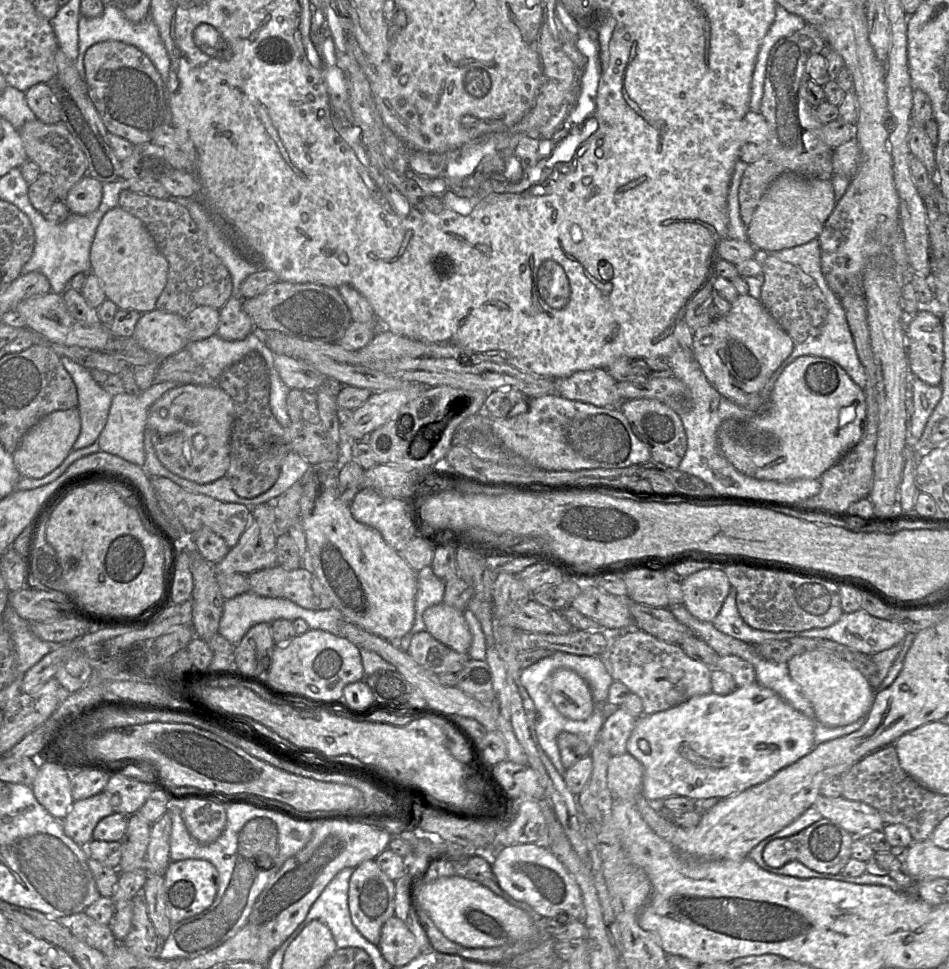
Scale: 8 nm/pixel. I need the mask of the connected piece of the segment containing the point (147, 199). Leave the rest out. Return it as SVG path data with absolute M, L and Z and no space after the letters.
M123 189L118 206L139 218L168 262L167 283L155 309L185 318L199 306L222 308L232 295L232 281L227 268L207 245L186 207L166 199Z

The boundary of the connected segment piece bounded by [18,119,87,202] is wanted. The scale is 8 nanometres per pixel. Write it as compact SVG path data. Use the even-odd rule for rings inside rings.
M34 119L26 122L18 133L28 160L37 164L41 173L53 178L57 200L64 202L69 190L87 174L87 159L81 147L62 121L45 124Z

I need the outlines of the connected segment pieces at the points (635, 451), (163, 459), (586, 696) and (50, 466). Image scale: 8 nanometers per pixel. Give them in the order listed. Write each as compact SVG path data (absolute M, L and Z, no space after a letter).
M559 395L531 398L526 412L510 418L492 418L492 430L512 452L548 471L624 468L651 460L648 445L635 435L618 407L598 407Z
M180 384L149 409L146 428L159 461L172 473L206 484L224 477L230 466L234 403L218 385Z
M567 668L555 669L546 679L547 694L556 709L572 720L585 720L594 711L594 698L586 681Z
M77 408L59 410L44 416L23 436L13 453L16 469L23 477L45 477L54 471L70 454L80 431L81 419Z

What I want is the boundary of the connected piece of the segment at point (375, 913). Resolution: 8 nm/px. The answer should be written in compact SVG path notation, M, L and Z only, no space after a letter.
M366 860L353 869L349 880L348 908L351 920L361 935L378 945L384 923L394 916L395 882L378 866L375 860Z

